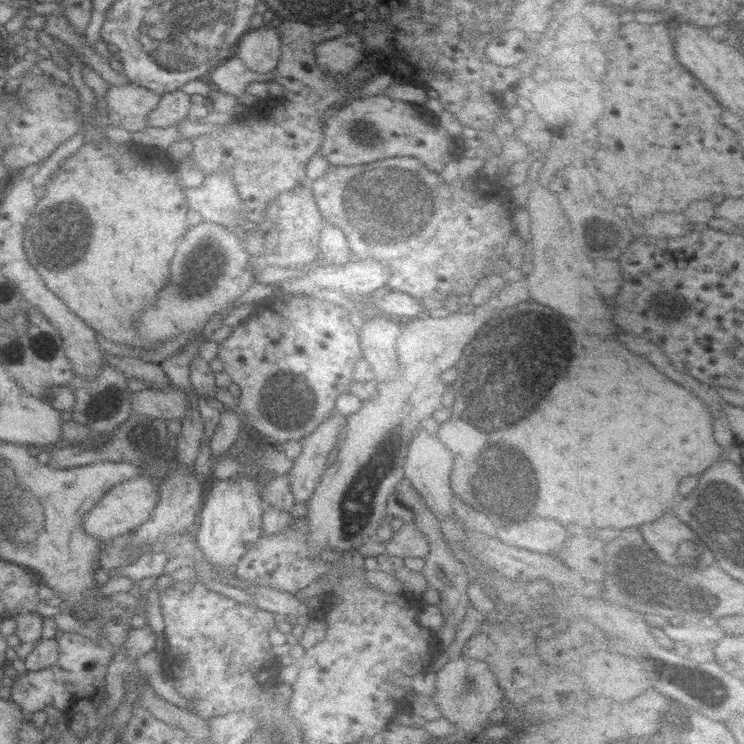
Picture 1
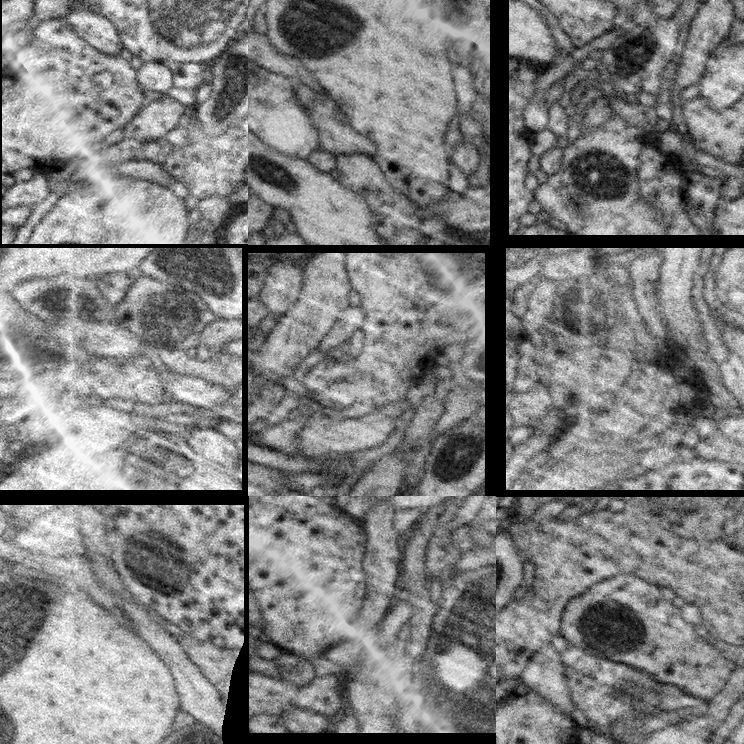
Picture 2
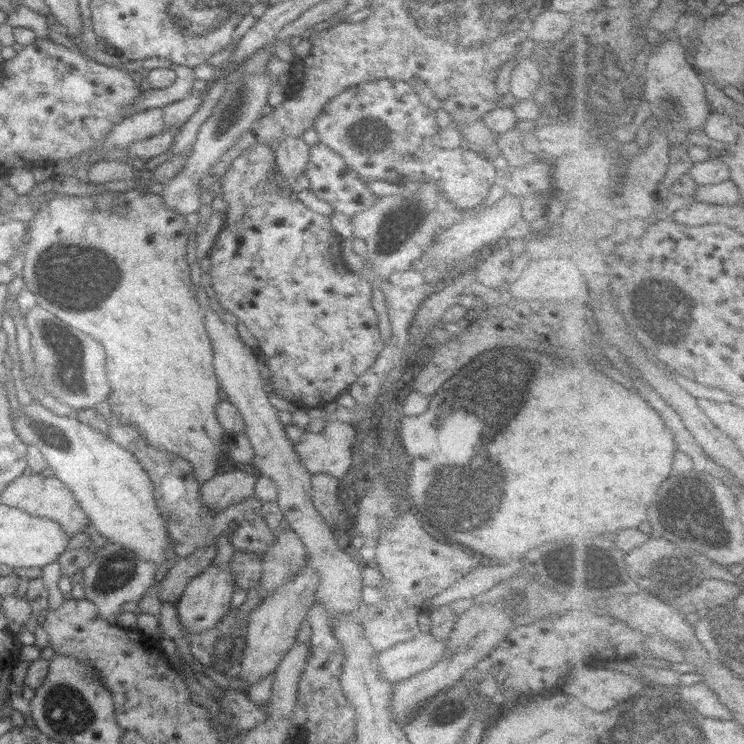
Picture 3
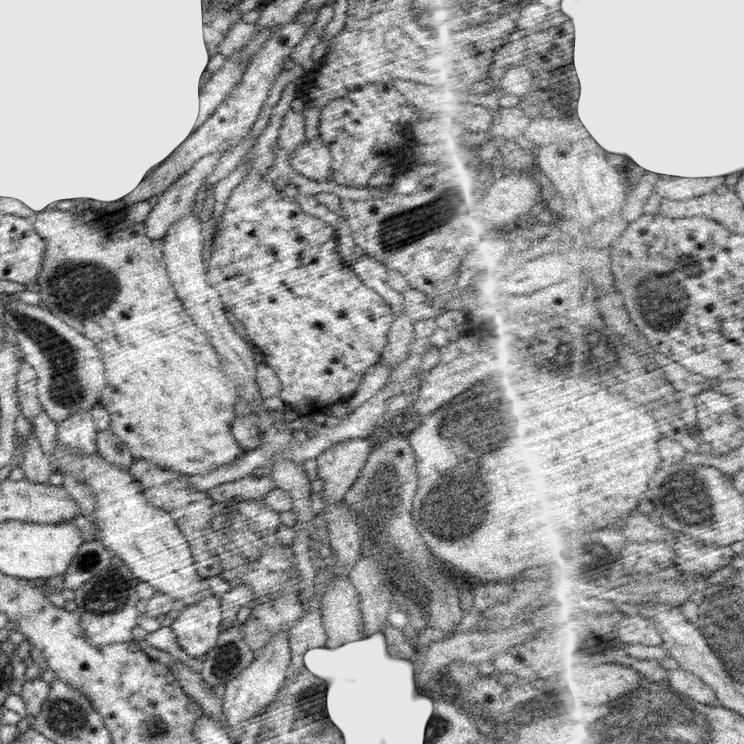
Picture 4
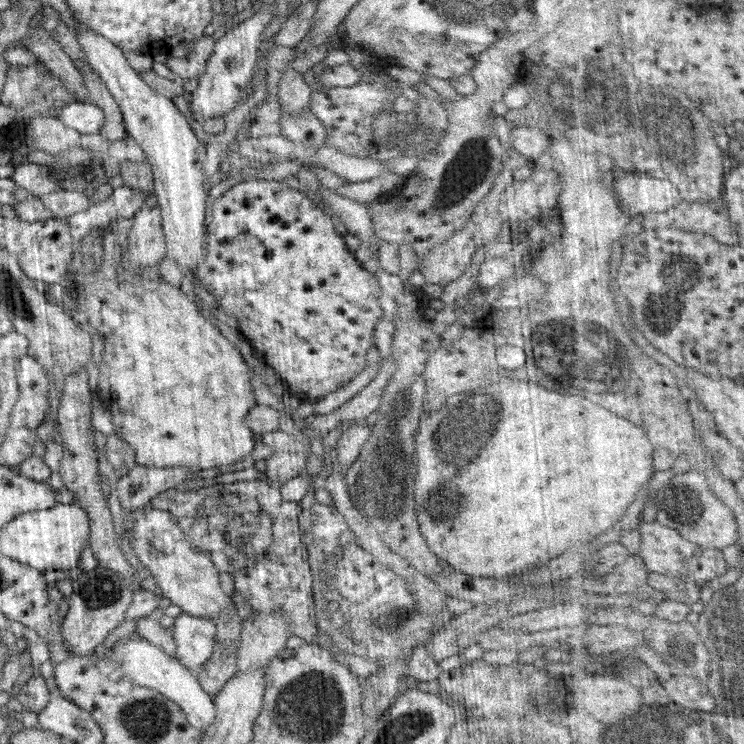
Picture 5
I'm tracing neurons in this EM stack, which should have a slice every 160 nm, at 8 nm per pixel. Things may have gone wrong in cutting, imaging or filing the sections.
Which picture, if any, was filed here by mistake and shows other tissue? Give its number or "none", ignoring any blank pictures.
none

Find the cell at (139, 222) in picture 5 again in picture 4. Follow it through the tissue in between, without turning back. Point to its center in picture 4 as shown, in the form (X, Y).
(177, 201)

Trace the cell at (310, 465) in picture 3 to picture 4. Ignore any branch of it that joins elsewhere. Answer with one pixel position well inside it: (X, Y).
(339, 466)

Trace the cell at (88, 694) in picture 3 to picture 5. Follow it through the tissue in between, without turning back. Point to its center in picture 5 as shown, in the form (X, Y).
(62, 717)

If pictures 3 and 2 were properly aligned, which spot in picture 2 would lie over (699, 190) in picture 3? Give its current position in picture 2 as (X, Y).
(704, 427)

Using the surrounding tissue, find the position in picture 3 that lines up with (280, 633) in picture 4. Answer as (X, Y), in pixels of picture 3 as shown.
(279, 624)

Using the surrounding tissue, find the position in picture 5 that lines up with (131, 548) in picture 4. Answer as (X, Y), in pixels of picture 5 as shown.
(130, 539)

